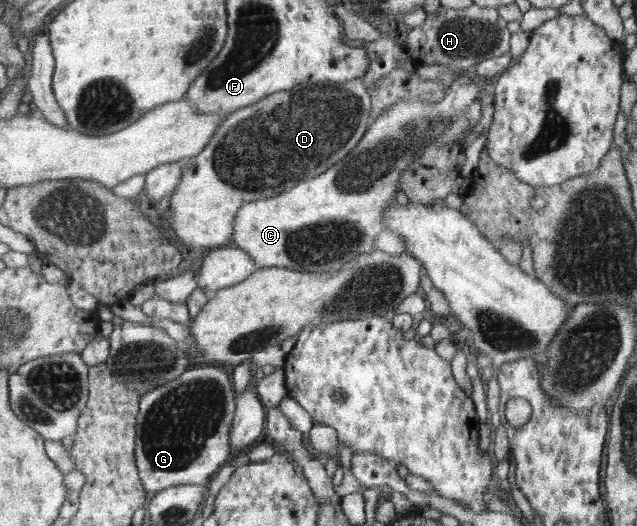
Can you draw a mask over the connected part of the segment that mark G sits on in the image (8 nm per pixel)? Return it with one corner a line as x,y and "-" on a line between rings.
217,365
192,368
175,381
169,381
141,397
137,419
137,465
141,481
149,495
181,484
207,483
219,469
234,457
231,449
231,425
236,415
236,393
233,381

